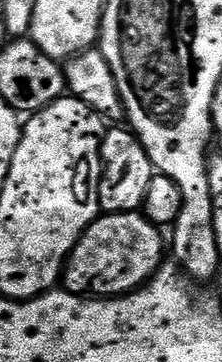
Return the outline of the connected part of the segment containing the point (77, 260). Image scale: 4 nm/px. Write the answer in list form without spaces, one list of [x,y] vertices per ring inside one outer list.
[[[141,212],[102,213],[88,226],[66,258],[65,292],[101,299],[120,297],[145,285],[164,264],[162,233],[163,230]]]

